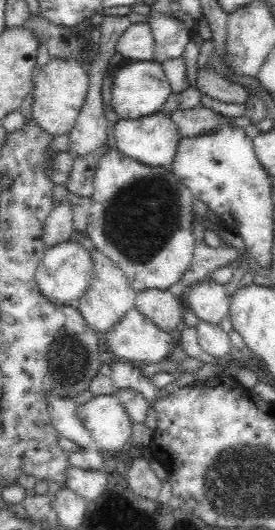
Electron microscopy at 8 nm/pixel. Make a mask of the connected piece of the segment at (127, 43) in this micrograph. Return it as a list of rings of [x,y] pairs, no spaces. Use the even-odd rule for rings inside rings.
[[[147,22],[132,23],[119,38],[116,51],[137,61],[151,61],[154,57],[155,38]]]

